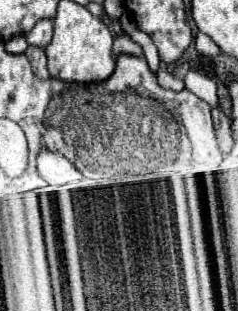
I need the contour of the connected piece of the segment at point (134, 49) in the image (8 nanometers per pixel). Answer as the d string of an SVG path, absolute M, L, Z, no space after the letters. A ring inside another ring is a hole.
M124 31L120 35L116 35L116 39L114 39L114 55L122 55L122 53L128 53L128 55L134 55L136 57L142 54L140 45L134 43L130 39L130 35L124 33Z

